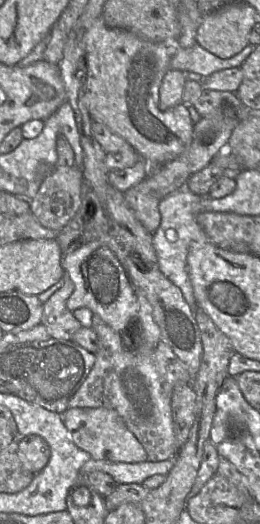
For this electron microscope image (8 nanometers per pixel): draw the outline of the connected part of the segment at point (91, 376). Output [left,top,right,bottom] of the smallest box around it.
[68,313,193,461]

